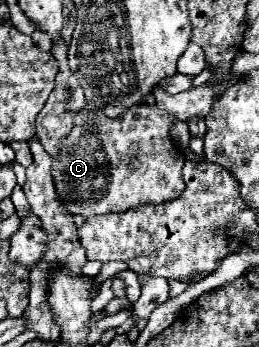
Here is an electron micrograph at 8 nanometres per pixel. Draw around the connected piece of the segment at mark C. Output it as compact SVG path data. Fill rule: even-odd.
M213 85L193 87L179 95L157 91L157 105L139 105L121 117L107 117L99 109L83 107L73 129L59 145L59 157L53 159L51 175L59 201L71 215L123 213L143 203L163 203L177 199L183 191L181 169L183 153L173 145L169 129L173 119L207 115L213 103Z

